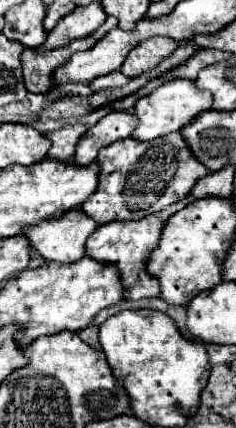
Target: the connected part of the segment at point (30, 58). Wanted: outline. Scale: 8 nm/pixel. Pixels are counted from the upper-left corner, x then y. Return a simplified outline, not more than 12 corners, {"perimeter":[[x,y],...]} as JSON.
{"perimeter":[[116,18],[64,48],[24,48],[24,82],[30,92],[48,92],[52,72],[78,50],[92,48]]}

